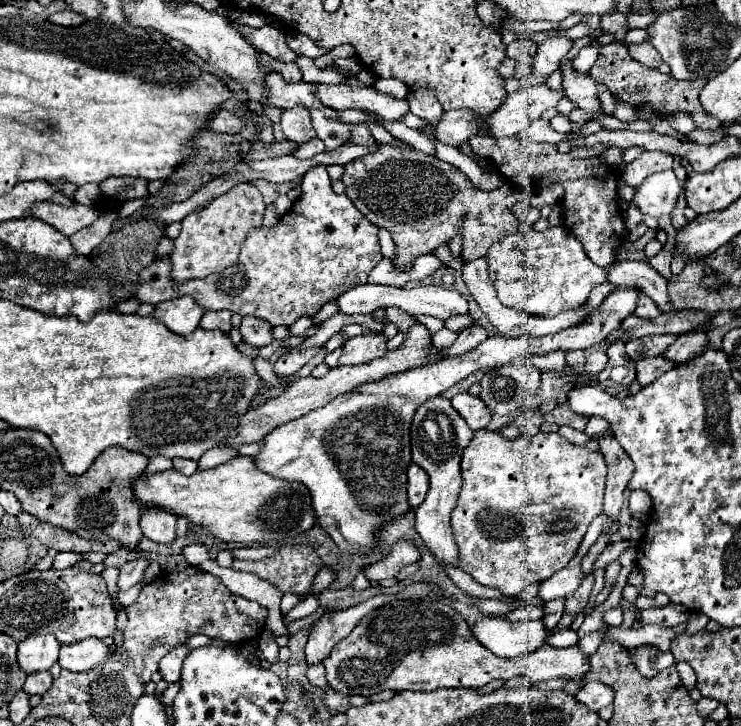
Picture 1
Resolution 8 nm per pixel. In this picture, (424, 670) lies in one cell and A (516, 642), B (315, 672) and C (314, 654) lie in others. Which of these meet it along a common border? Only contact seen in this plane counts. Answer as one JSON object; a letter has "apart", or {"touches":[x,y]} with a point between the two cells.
{"A":{"touches":[496,653]},"B":{"touches":[325,676]},"C":{"touches":[354,627]}}

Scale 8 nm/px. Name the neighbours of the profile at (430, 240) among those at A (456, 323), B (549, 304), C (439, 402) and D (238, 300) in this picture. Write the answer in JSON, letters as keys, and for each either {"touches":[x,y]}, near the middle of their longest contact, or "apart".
{"A":"apart","B":{"touches":[498,241]},"C":"apart","D":{"touches":[360,211]}}

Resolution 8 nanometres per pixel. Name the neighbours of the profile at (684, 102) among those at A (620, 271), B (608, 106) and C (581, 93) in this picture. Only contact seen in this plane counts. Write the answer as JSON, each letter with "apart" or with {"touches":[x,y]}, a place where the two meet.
{"A":"apart","B":{"touches":[607,89]},"C":{"touches":[592,77]}}

